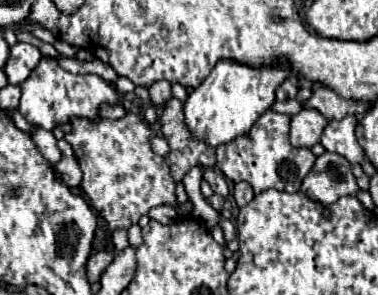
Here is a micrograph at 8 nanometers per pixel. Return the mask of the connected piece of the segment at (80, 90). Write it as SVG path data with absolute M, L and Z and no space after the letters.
M43 56L37 64L37 68L31 72L31 76L21 84L21 104L19 112L27 118L29 124L53 130L57 126L63 126L67 122L73 122L73 118L89 118L91 122L97 122L101 118L99 108L101 104L121 104L121 94L115 90L115 86L107 80L103 80L97 74L71 74L63 70L57 62L57 58Z

